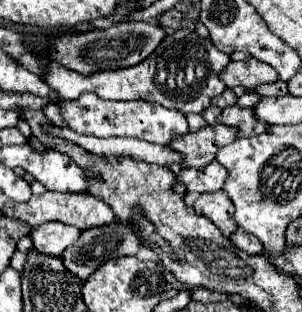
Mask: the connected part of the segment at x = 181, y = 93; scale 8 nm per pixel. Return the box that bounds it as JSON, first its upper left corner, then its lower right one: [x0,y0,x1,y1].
[42,29,230,115]

